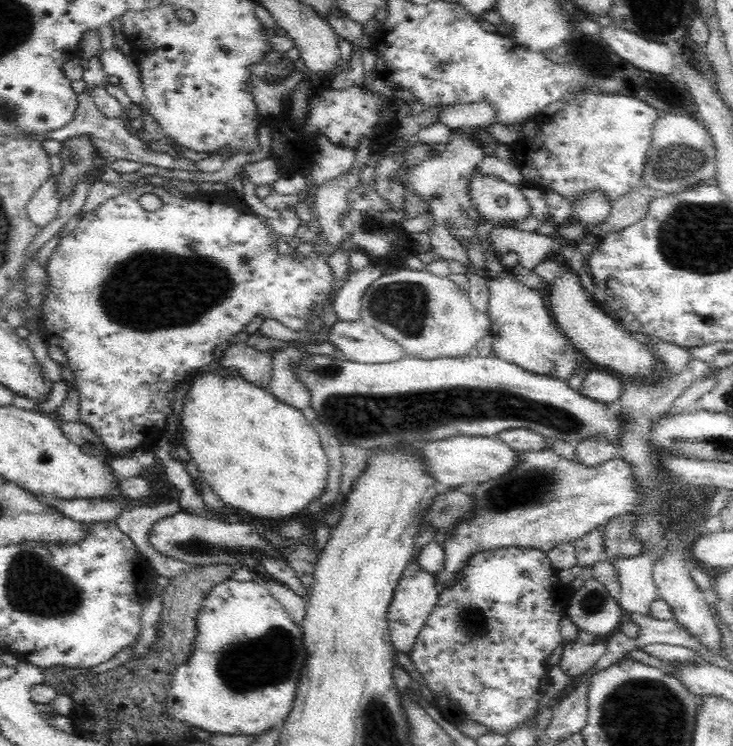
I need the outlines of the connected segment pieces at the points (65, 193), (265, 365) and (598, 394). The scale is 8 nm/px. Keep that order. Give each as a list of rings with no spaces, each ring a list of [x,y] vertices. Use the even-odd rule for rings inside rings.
[[[89,135],[76,136],[63,142],[59,157],[63,163],[62,172],[56,179],[58,197],[64,199],[71,195],[75,184],[81,182],[95,164],[95,150]]]
[[[233,341],[224,351],[220,364],[236,368],[239,376],[256,386],[269,388],[272,376],[272,350],[270,349],[258,351],[244,342]]]
[[[592,369],[585,376],[581,385],[581,393],[594,402],[610,404],[620,398],[623,380],[614,372],[603,369]]]

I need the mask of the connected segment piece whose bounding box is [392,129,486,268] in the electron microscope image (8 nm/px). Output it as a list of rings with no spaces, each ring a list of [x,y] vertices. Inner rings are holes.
[[[454,130],[450,136],[450,142],[446,144],[446,149],[435,155],[433,158],[424,157],[420,164],[414,167],[402,166],[394,171],[392,178],[397,188],[400,184],[412,185],[416,195],[421,196],[423,200],[433,202],[432,198],[436,198],[435,205],[430,207],[434,214],[435,222],[444,227],[449,228],[450,234],[463,246],[467,252],[468,258],[473,267],[483,267],[486,258],[484,247],[480,243],[480,239],[476,237],[476,220],[473,213],[473,204],[467,189],[474,170],[478,163],[482,162],[485,157],[484,147],[482,147],[472,136],[470,130]]]

